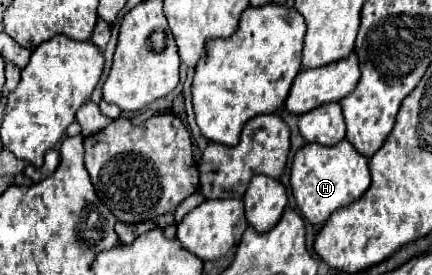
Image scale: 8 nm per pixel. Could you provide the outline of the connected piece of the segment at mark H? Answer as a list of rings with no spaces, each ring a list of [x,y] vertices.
[[[346,138],[334,146],[320,146],[316,142],[304,144],[292,160],[290,186],[296,204],[306,216],[306,220],[314,226],[322,226],[322,222],[326,222],[334,210],[352,204],[368,190],[370,186],[368,158],[360,154]]]

